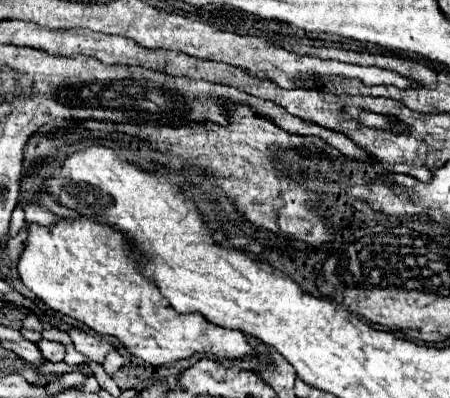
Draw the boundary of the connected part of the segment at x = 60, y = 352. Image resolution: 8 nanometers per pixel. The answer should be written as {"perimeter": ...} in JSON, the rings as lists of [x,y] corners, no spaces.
{"perimeter":[[[40,339],[40,341],[38,341],[38,347],[40,347],[40,353],[44,355],[46,361],[58,363],[58,361],[64,359],[64,345],[60,345],[60,343],[56,343],[56,341]]]}

